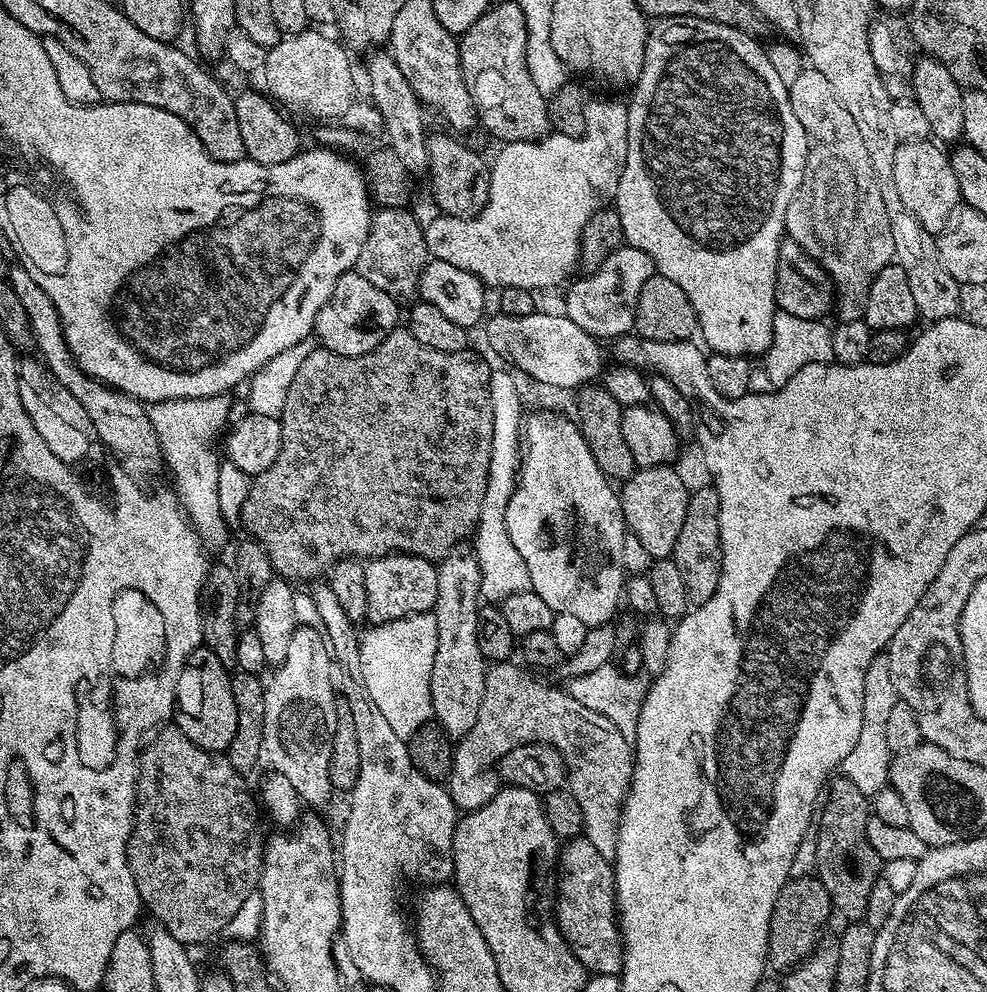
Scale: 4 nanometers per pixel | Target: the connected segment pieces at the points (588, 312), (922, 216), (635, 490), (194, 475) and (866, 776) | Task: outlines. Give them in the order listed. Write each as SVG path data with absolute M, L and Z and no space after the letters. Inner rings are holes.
M626 244L606 258L596 272L576 281L566 294L564 314L597 340L616 340L635 329L638 295L656 274L655 264L645 251Z
M931 139L901 143L892 159L890 183L896 187L899 207L906 209L927 232L940 234L953 223L962 201L949 153Z
M666 464L641 468L625 479L622 484L624 488L619 489L627 531L642 542L643 549L653 561L671 557L674 542L678 542L678 534L682 531L682 522L686 522L690 488L684 485L683 478L674 469L675 467Z
M223 395L193 400L162 400L150 408L163 463L168 463L168 468L176 479L174 491L180 497L180 506L187 512L197 536L208 546L226 543L230 533L218 504L218 476L222 460L221 457L216 457L216 452L212 449L216 444L216 435L225 431L228 399L227 395Z
M887 655L875 656L864 672L864 701L862 702L862 734L854 742L854 750L846 754L842 765L842 775L866 797L878 794L888 784L888 765L892 763L893 753L886 746L886 721L890 710L898 702L894 678L890 678L890 662Z

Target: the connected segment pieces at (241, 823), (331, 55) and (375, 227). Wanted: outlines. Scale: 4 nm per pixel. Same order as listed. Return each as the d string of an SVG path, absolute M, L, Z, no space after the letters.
M163 728L143 745L140 753L136 770L136 815L132 837L128 839L128 861L141 905L147 911L149 908L156 922L174 934L178 942L193 946L218 935L259 889L266 831L260 825L262 812L257 797L252 797L244 781L247 780L245 773L234 770L227 755L194 746L179 728Z
M309 30L293 36L285 35L268 49L262 79L268 83L267 91L273 101L281 105L289 104L313 116L317 122L336 122L341 119L339 116L346 115L352 108L352 99L356 96L356 80L352 77L349 49L339 39L331 40L322 33L320 30Z
M377 207L372 214L372 225L368 231L366 242L356 259L354 271L362 274L366 282L378 286L378 290L386 290L398 302L405 302L417 295L420 286L420 273L430 257L424 224L416 221L414 211L408 208L390 209Z

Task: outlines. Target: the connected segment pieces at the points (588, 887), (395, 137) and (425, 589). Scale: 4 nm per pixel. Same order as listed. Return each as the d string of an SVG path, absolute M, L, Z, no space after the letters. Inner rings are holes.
M580 834L559 849L554 869L554 919L569 950L582 962L585 972L597 976L619 976L624 969L624 942L620 939L620 926L616 911L616 874L613 865L598 854L597 849Z
M376 50L368 57L368 88L372 91L372 100L384 119L384 128L388 131L386 144L398 154L413 178L427 177L428 171L428 137L424 132L424 112L420 99L414 94L410 82L402 78L398 62L394 62L391 51Z
M380 556L366 564L366 595L369 617L381 625L412 615L431 613L438 598L438 568L433 561L417 556Z

